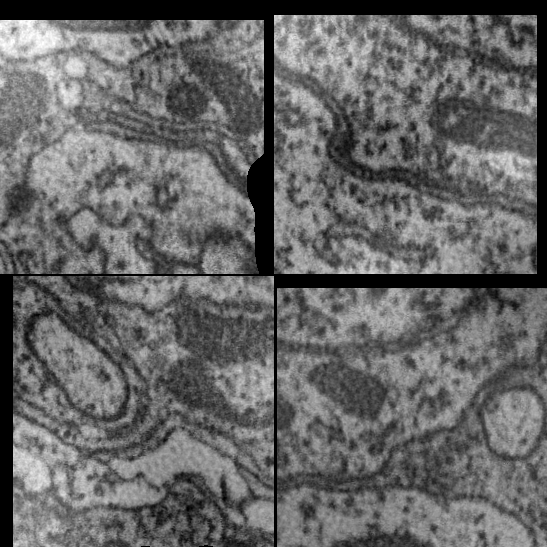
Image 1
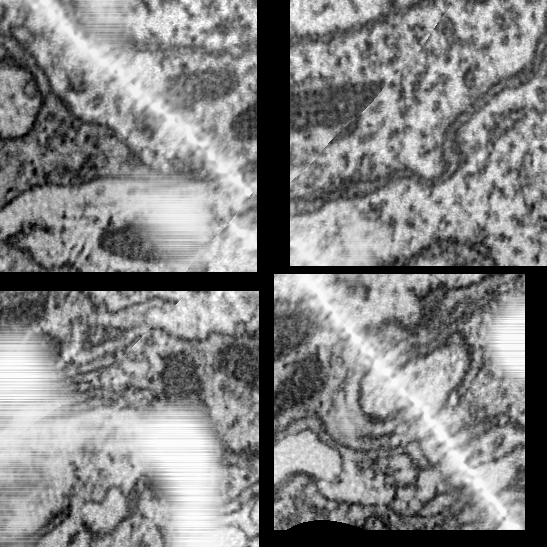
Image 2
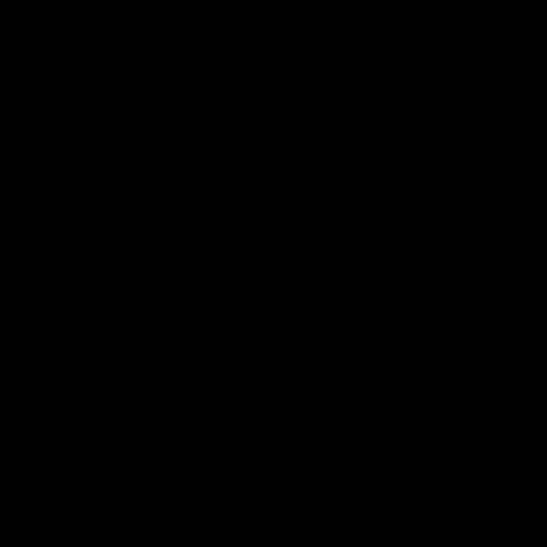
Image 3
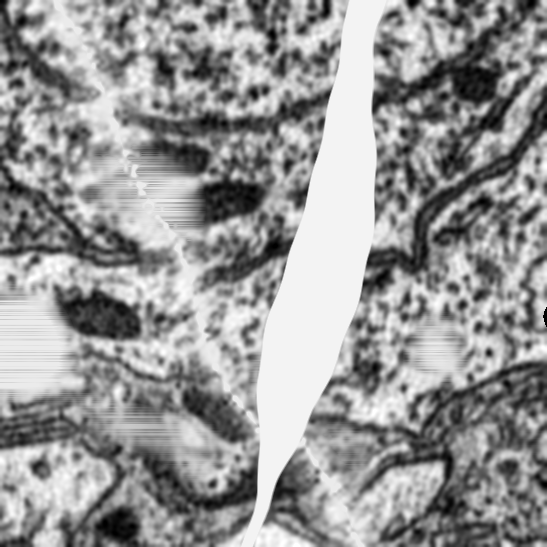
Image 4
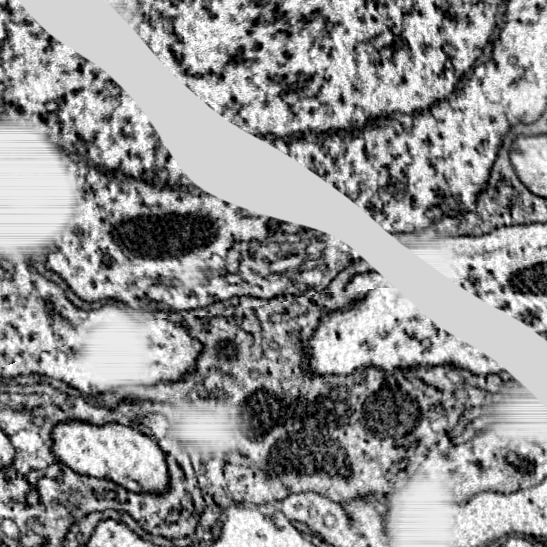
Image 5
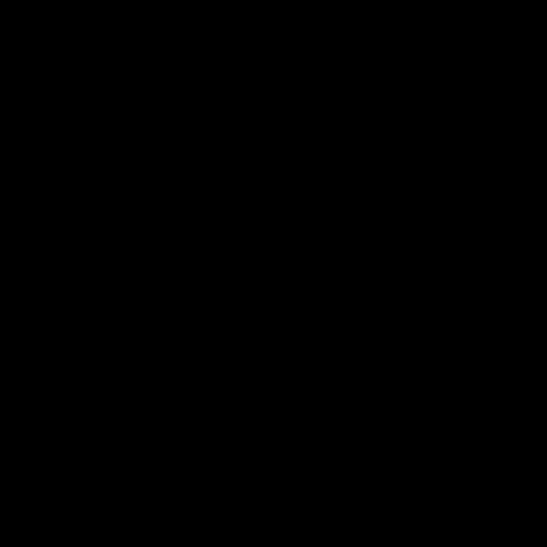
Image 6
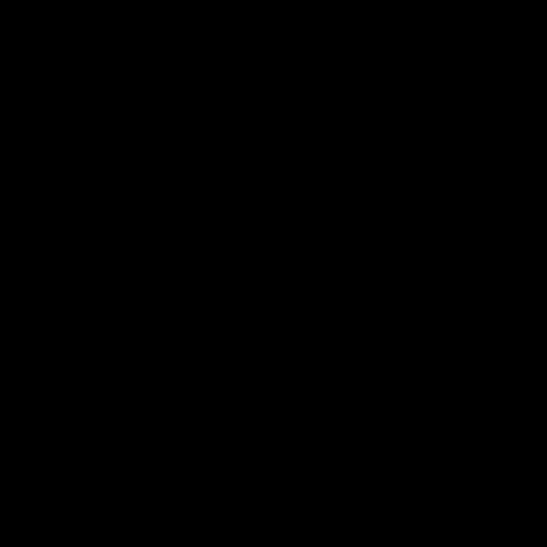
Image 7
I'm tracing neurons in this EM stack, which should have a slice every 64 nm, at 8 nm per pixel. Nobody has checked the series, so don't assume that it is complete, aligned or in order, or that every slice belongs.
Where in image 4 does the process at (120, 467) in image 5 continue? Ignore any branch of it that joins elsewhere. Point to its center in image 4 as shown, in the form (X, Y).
(408, 490)

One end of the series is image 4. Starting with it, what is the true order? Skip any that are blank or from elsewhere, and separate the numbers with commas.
4, 2, 1, 5

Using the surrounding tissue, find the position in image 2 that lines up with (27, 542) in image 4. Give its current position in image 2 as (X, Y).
(76, 517)

